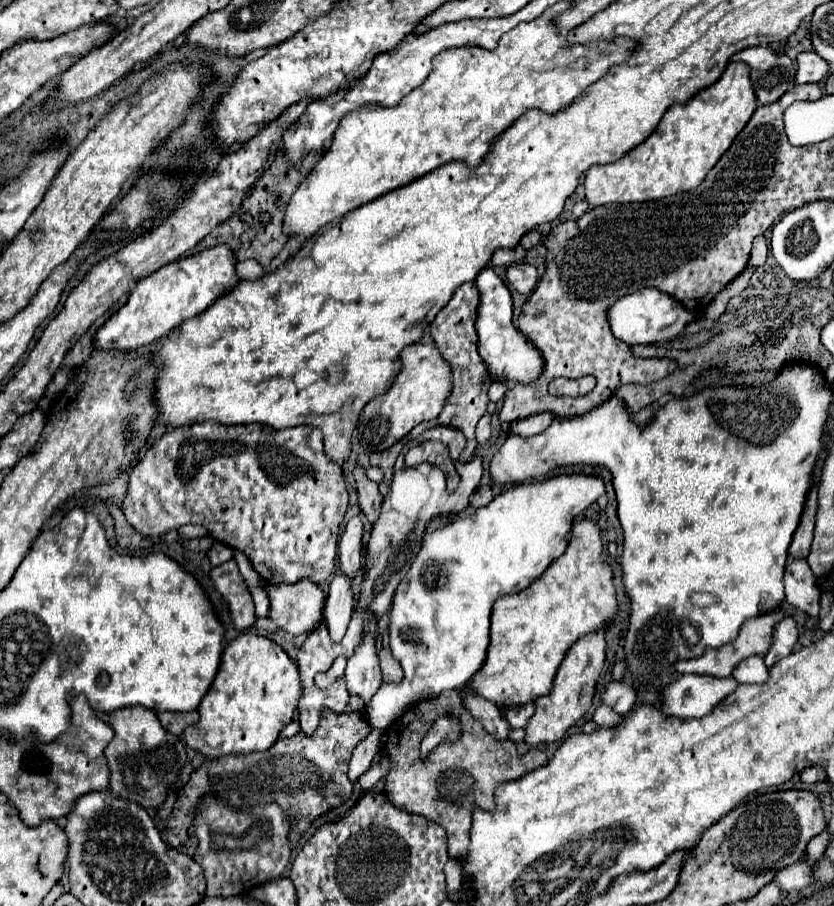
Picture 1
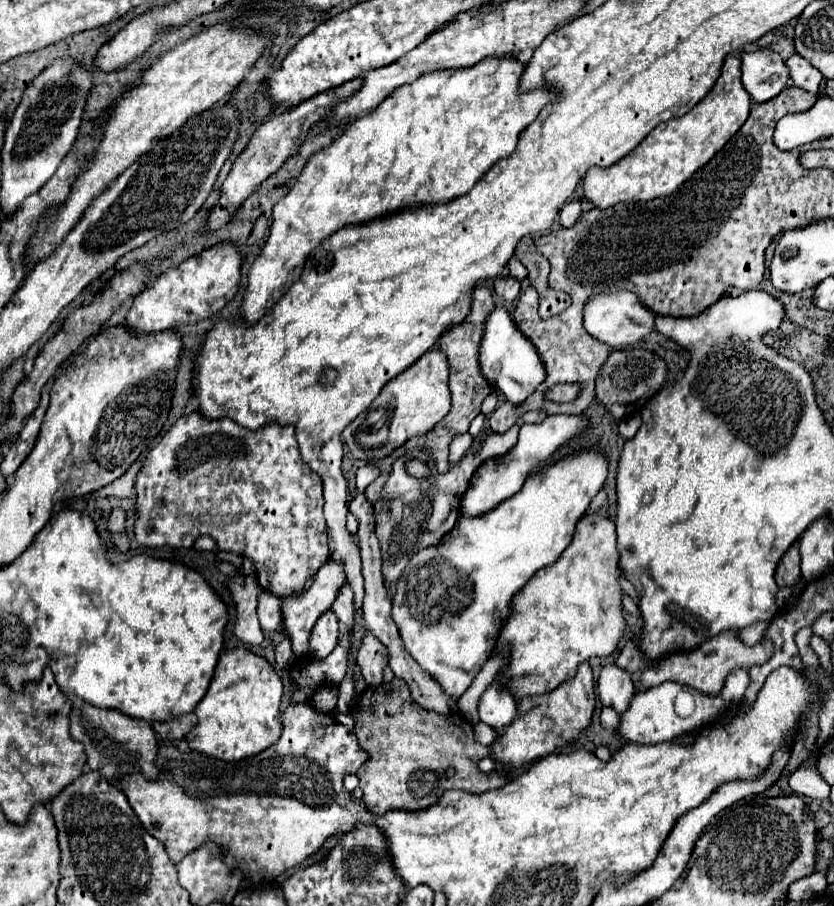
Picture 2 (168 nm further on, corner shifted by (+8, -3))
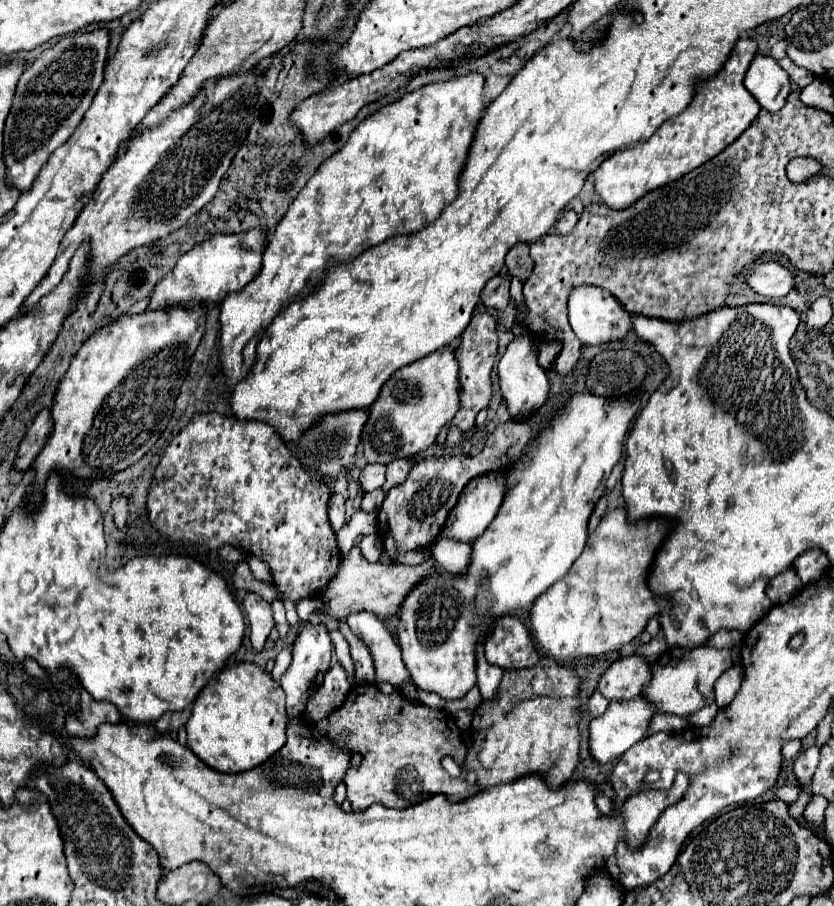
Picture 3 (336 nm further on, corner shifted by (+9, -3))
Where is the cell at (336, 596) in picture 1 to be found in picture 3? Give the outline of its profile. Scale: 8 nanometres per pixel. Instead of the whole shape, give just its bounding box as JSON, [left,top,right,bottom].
[280,623,332,717]

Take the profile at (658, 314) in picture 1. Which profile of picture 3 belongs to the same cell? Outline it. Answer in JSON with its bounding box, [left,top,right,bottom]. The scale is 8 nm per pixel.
[568,285,630,345]

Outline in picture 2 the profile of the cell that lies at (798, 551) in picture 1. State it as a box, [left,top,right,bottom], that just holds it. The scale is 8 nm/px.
[775,541,801,587]

